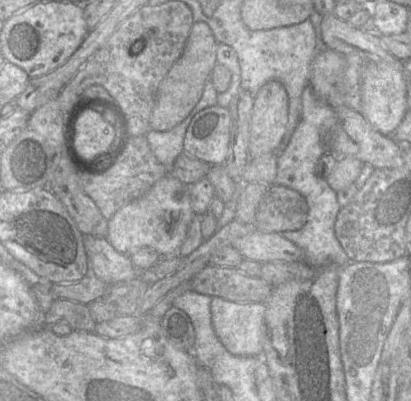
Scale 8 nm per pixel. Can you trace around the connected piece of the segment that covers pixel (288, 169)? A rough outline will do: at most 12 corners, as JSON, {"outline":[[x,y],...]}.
{"outline":[[308,84],[277,155],[275,184],[306,197],[298,231],[279,233],[317,269],[351,260],[334,232],[337,192],[316,174],[338,121]]}

